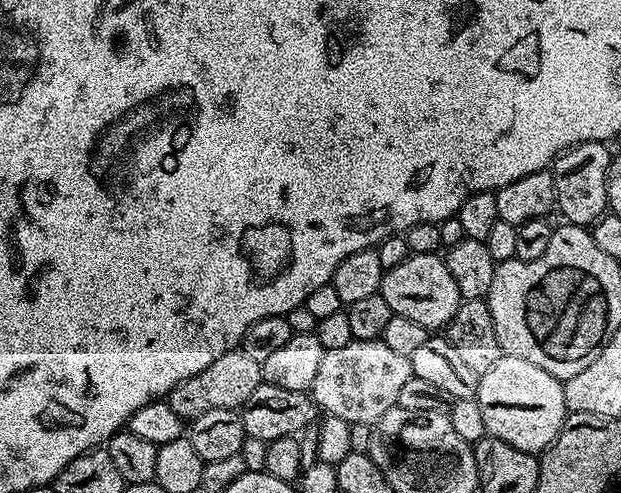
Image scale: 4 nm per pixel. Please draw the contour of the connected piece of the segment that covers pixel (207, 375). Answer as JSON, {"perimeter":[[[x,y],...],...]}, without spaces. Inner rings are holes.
{"perimeter":[[[235,349],[216,357],[208,369],[200,369],[196,377],[188,377],[170,390],[168,401],[176,412],[176,417],[184,421],[193,421],[208,409],[228,409],[238,411],[252,397],[252,393],[262,382],[262,365],[254,358],[248,357],[241,349]]]}

